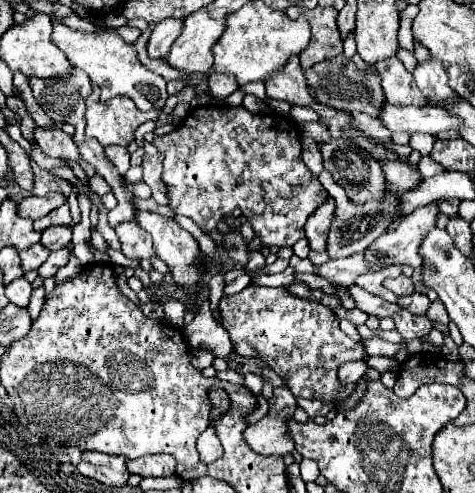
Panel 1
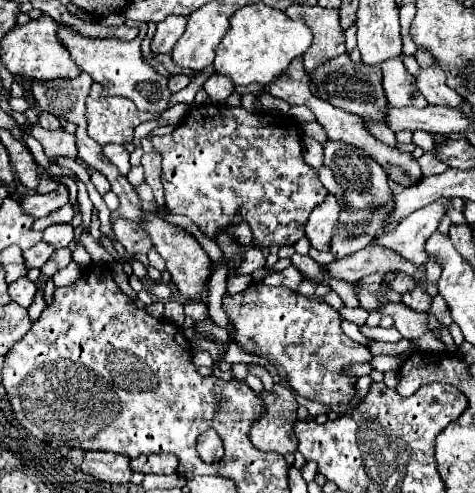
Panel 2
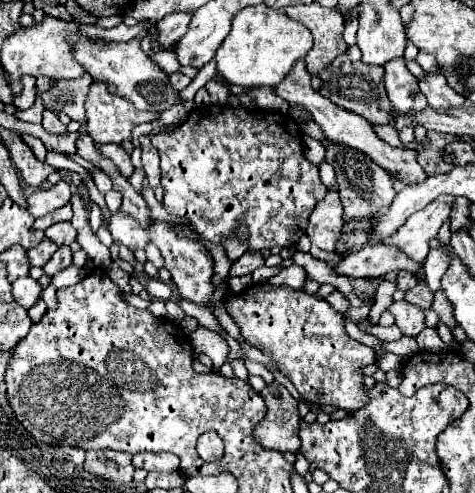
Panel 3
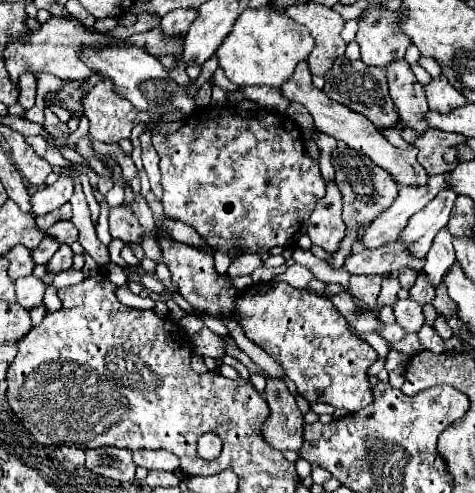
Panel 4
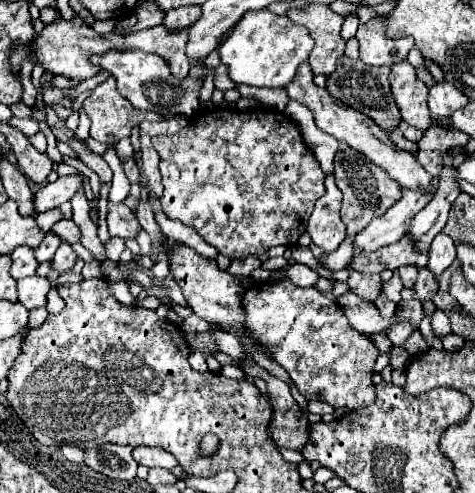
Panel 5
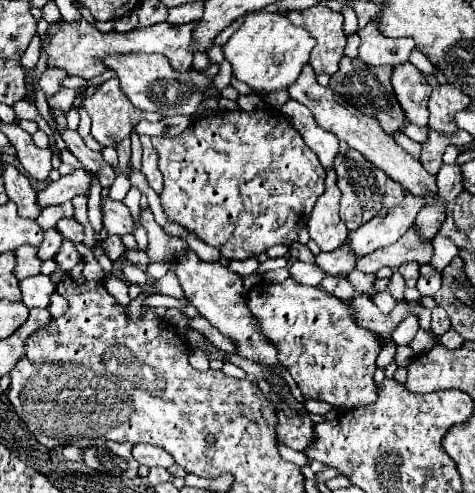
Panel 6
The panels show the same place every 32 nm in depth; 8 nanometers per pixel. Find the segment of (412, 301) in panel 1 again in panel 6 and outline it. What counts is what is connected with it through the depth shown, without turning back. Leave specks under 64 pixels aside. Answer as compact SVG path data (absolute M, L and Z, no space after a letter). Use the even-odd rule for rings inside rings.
M430 264L420 266L420 278L418 278L416 290L420 292L422 298L424 298L424 296L434 296L434 294L440 290L440 284L442 284L440 272L436 272Z

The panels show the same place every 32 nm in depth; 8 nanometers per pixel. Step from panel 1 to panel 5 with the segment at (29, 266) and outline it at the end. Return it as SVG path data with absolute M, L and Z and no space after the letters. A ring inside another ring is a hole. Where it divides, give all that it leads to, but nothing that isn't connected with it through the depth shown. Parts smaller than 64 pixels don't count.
M48 232L48 234L44 236L44 240L40 242L40 246L34 250L34 258L36 258L40 264L42 264L42 262L48 262L48 260L52 260L54 252L58 250L58 246L60 246L60 238L58 238L56 234Z

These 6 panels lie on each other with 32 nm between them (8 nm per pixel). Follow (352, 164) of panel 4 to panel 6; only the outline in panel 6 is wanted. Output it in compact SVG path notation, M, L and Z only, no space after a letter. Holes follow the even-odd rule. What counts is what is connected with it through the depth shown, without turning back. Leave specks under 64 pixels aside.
M348 148L346 154L336 156L334 170L338 176L338 188L342 192L340 218L348 226L348 232L360 228L374 216L384 216L384 212L388 212L388 208L394 208L400 202L400 196L404 196L404 188L398 182L390 180L380 168L376 168L360 152L352 148Z

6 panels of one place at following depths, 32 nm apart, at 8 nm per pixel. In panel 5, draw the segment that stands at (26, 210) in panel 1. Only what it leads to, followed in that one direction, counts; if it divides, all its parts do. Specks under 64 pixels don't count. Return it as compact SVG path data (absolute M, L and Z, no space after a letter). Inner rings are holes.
M80 174L74 176L60 176L56 182L42 186L40 190L36 190L34 194L34 210L36 214L48 212L52 208L58 208L60 204L68 202L76 190L82 188L82 178Z

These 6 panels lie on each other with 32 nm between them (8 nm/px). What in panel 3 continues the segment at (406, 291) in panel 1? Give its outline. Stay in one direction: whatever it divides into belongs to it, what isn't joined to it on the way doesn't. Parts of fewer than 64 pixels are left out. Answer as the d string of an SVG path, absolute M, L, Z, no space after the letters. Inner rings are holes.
M398 272L398 276L396 276L396 288L398 290L408 290L408 288L414 288L416 286L416 278L414 278L414 274L410 274L410 272Z

